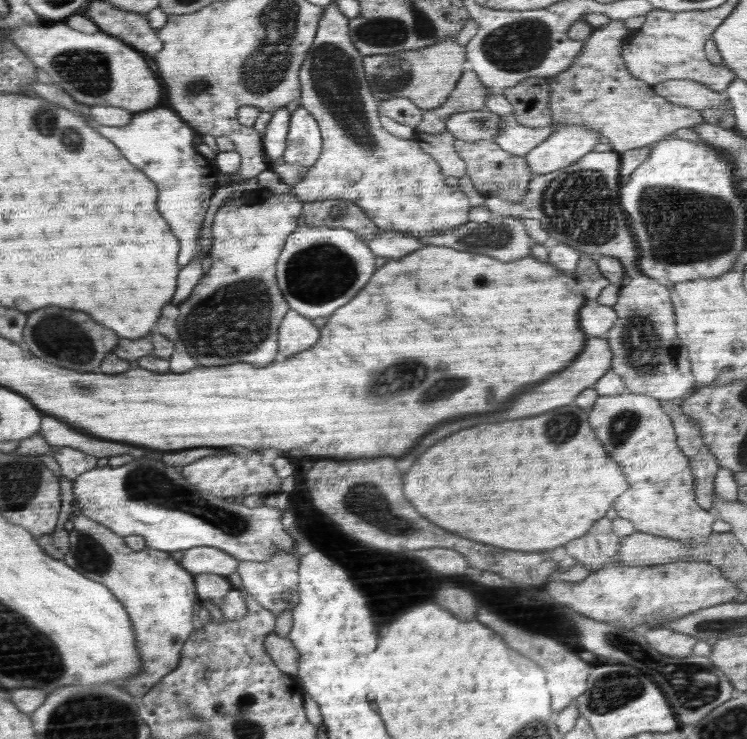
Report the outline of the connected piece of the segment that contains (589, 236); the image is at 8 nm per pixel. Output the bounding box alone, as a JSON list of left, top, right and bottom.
[485,151,640,276]

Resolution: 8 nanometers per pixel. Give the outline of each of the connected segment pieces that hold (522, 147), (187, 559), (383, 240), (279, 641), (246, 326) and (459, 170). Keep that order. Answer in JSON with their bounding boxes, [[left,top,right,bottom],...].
[[494,118,555,157],[180,547,239,577],[368,231,422,259],[264,632,299,674],[176,190,303,366],[412,130,467,178]]

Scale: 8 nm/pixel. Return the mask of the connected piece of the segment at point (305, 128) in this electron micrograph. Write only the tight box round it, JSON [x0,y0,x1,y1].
[280,105,323,167]

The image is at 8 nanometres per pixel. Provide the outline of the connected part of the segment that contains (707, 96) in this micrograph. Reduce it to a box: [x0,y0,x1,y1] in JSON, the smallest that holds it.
[652,80,731,110]

